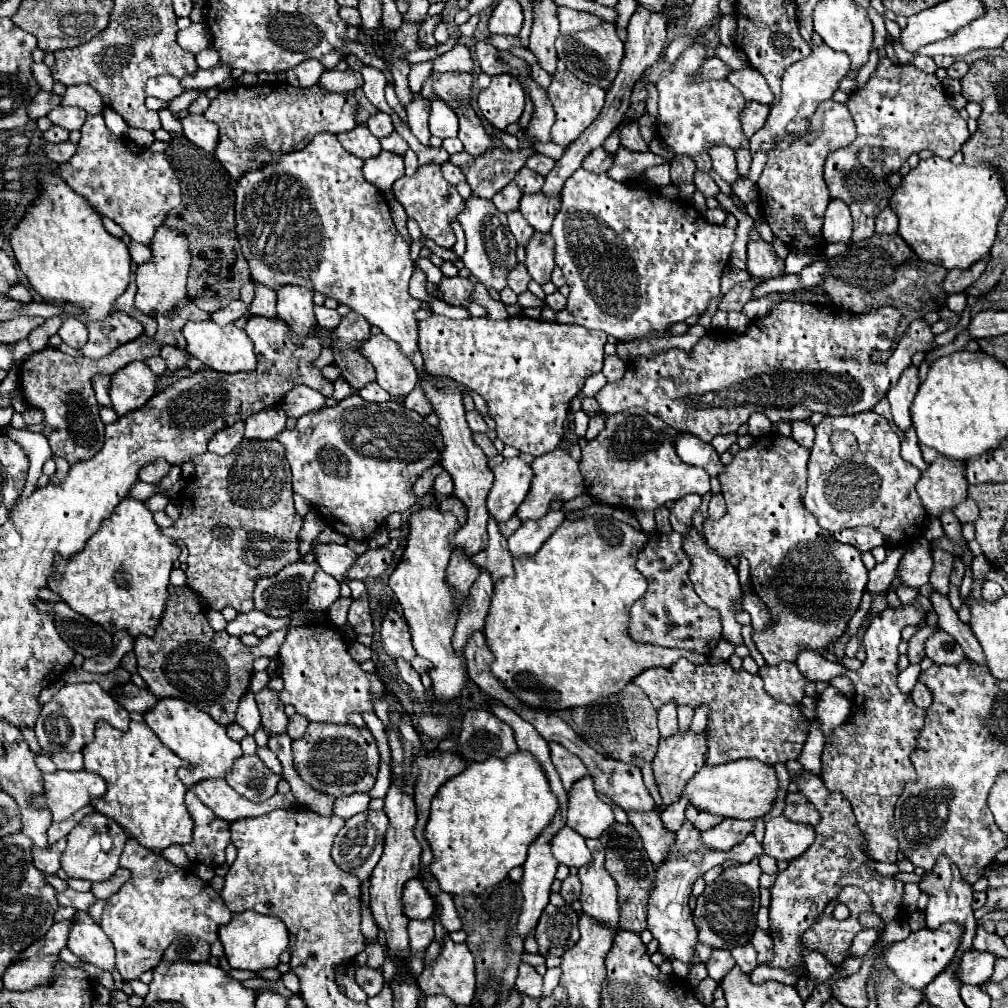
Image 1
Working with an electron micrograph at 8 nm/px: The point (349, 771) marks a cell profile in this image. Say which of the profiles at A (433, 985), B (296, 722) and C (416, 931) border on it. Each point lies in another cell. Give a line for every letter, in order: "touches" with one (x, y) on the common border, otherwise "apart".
A: apart
B: touches (303, 734)
C: apart

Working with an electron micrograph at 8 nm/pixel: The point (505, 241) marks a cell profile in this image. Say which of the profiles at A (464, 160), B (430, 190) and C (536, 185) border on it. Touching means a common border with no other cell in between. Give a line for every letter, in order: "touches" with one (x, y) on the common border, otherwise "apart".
A: touches (481, 196)
B: touches (462, 207)
C: apart

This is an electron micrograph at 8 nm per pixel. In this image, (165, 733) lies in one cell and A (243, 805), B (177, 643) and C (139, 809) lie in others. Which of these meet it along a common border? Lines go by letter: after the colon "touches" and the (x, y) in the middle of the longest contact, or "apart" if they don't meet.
A: touches (210, 778)
B: touches (196, 706)
C: touches (163, 743)

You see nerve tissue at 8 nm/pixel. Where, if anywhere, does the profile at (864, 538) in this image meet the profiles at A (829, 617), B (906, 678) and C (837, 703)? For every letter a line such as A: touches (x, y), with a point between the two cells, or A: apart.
A: touches (846, 544)
B: apart
C: apart

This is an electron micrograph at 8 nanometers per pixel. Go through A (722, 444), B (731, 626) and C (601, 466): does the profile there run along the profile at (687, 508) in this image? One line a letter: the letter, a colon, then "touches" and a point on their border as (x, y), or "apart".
A: apart
B: touches (688, 531)
C: touches (687, 494)

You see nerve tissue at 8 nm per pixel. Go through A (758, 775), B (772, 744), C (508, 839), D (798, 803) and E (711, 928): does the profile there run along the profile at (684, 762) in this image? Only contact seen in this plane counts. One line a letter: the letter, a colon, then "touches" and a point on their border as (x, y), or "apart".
A: touches (689, 780)
B: touches (706, 746)
C: apart
D: apart
E: apart

